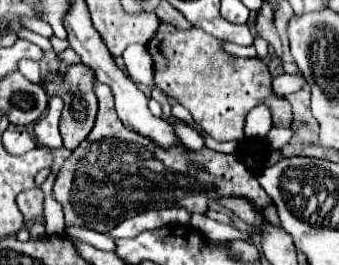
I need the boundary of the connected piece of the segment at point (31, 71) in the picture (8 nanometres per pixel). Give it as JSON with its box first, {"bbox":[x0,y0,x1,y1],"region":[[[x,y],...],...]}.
{"bbox":[18,59,42,83],"region":[[[28,59],[20,61],[18,71],[20,71],[26,79],[32,79],[32,83],[40,83],[40,79],[42,79],[42,71],[40,71],[40,67],[38,67],[36,61],[28,61]]]}

